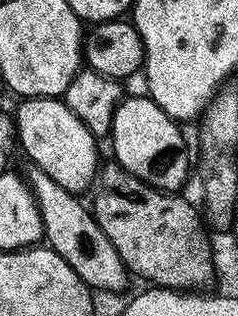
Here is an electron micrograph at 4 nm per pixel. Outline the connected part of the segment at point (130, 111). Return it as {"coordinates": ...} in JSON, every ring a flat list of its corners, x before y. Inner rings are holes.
{"coordinates":[[140,94,133,98,121,97,120,103,116,105,110,135,111,157,119,166,126,168,126,172,138,176,138,180,154,188,169,192,183,191,184,181,188,178,188,154,184,151,181,123,162,112,162,108,158,108,152,98]]}

